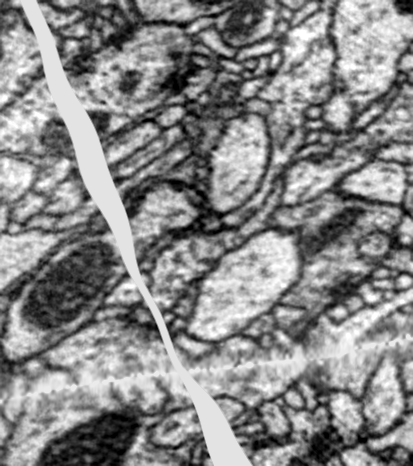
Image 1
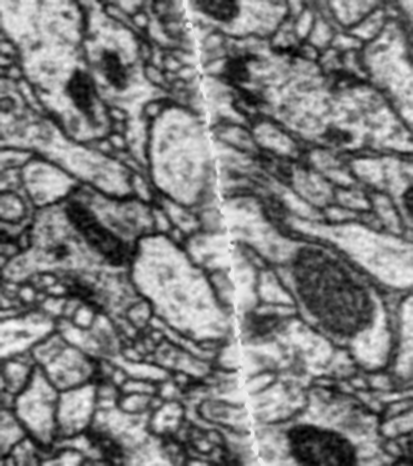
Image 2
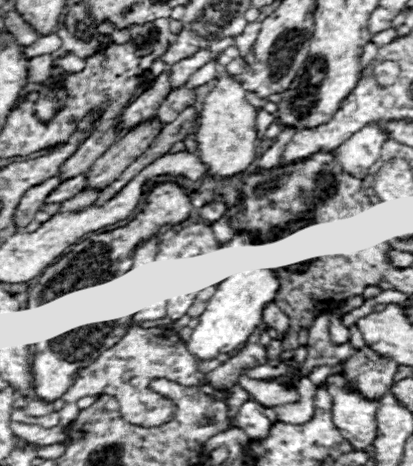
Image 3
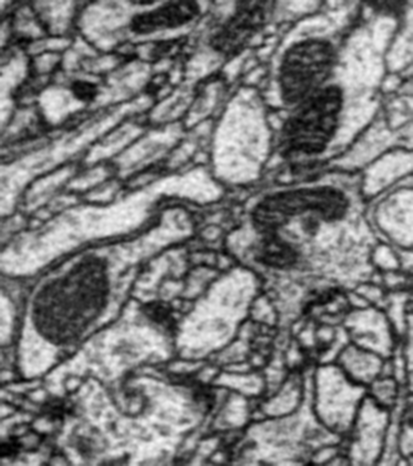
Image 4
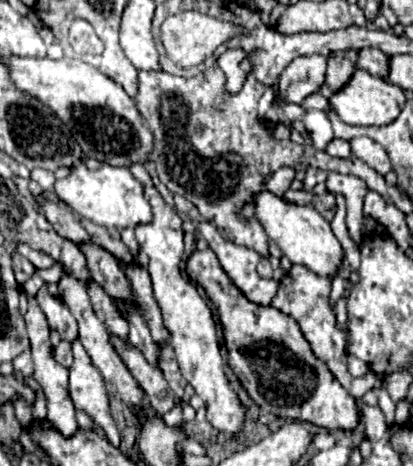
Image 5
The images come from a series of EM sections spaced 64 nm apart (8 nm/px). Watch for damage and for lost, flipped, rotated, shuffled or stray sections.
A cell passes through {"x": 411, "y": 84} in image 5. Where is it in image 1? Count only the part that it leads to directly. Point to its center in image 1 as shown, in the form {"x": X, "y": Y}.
{"x": 383, "y": 403}

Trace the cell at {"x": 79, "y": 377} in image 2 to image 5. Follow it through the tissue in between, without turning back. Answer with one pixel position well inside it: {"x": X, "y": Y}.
{"x": 339, "y": 70}

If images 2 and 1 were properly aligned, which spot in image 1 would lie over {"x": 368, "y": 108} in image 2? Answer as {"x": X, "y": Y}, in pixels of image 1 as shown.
{"x": 29, "y": 107}

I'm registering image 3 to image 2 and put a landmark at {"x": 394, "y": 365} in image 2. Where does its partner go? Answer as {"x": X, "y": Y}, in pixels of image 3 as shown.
{"x": 34, "y": 389}

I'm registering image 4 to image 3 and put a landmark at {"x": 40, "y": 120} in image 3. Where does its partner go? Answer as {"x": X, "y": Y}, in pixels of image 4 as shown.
{"x": 50, "y": 113}

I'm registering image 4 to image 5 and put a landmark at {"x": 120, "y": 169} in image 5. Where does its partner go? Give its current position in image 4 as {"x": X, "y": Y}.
{"x": 270, "y": 146}

